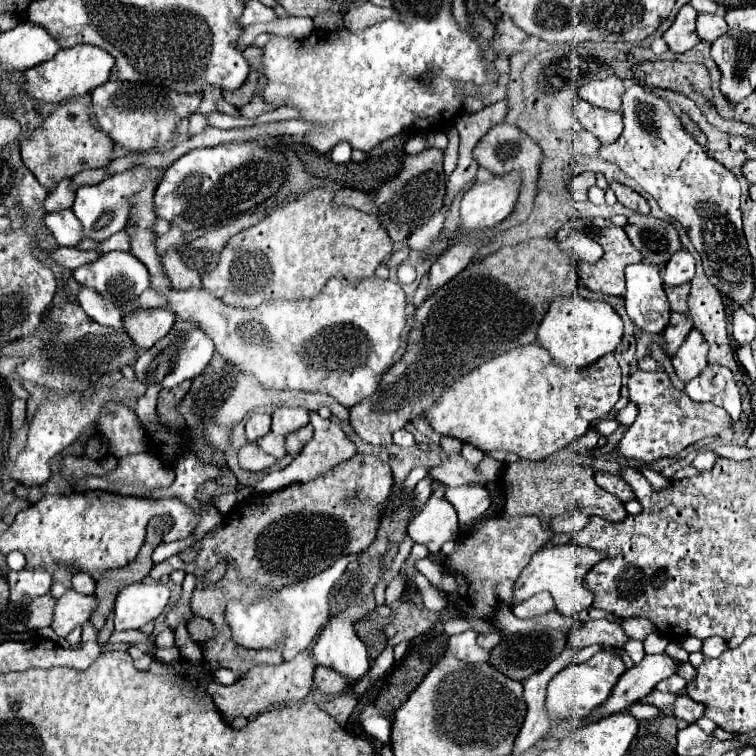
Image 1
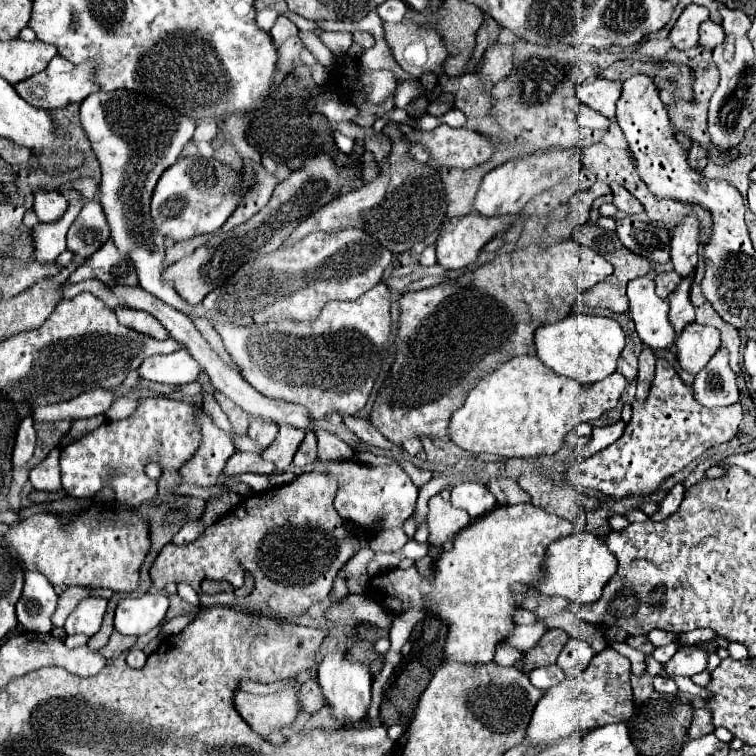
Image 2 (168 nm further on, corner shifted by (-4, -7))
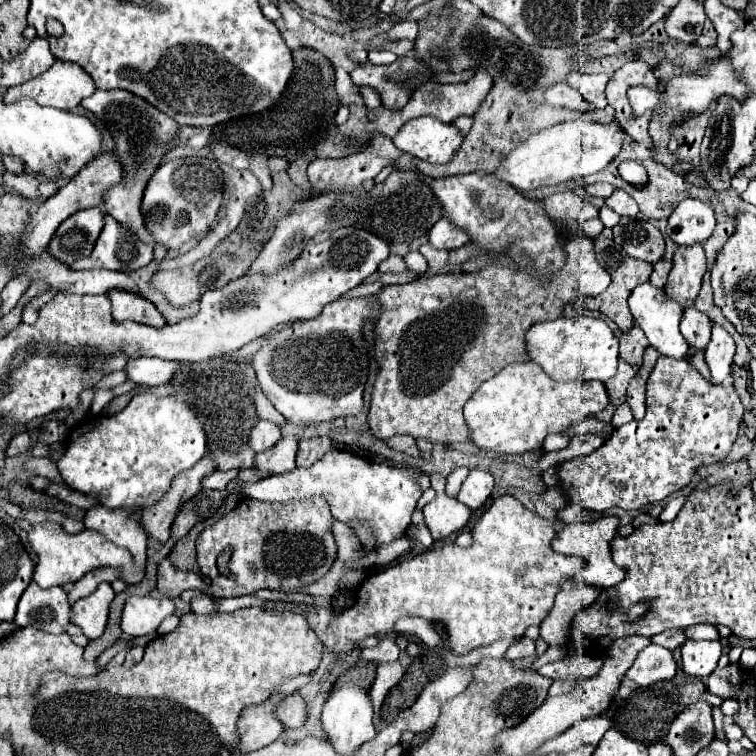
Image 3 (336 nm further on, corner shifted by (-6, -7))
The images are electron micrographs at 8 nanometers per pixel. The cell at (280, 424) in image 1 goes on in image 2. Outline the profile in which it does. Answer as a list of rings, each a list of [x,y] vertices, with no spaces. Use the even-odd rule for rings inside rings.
[[[281,423],[277,439],[263,451],[261,457],[275,463],[277,469],[287,469],[291,465],[291,461],[293,461],[293,455],[297,451],[297,447],[301,445],[303,437],[305,437],[303,429]]]

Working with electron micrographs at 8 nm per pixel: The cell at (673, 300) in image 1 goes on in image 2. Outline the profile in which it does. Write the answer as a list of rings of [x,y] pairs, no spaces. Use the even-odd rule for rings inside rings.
[[[673,271],[669,273],[661,273],[655,277],[655,283],[657,283],[657,295],[661,299],[667,299],[677,287],[679,287],[679,275],[673,275]]]

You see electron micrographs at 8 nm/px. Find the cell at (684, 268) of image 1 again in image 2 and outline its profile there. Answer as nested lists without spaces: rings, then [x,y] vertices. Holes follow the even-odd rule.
[[[695,217],[683,219],[673,231],[671,239],[671,261],[679,277],[689,277],[697,269],[697,247],[699,247],[699,221]]]

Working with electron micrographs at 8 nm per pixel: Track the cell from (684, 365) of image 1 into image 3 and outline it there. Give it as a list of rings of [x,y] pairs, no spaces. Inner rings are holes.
[[[685,307],[681,317],[681,333],[693,349],[703,349],[709,343],[711,319],[695,307]]]

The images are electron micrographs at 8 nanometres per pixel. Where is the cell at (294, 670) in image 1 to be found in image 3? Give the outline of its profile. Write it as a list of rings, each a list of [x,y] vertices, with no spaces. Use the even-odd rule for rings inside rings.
[[[261,703],[261,705],[251,705],[241,713],[237,721],[237,735],[239,735],[239,749],[241,753],[257,751],[275,739],[279,739],[283,727],[279,719],[273,715],[275,705],[271,703]]]

